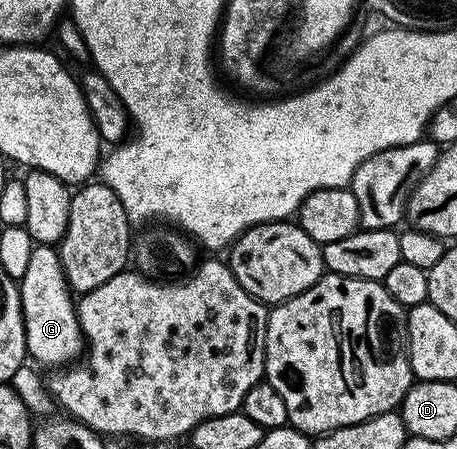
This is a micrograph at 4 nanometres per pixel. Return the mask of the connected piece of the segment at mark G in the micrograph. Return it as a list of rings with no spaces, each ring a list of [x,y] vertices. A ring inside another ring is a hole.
[[[48,244],[36,245],[29,256],[28,269],[22,275],[19,296],[25,326],[28,357],[48,368],[74,363],[84,351],[85,341],[80,330],[77,306],[61,266],[58,249]]]

